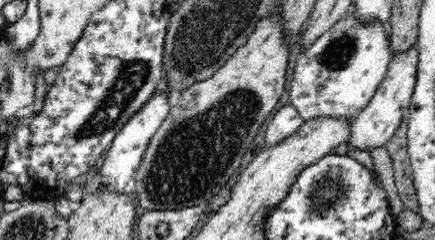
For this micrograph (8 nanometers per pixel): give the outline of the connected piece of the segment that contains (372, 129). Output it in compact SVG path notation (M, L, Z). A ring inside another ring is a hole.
M417 47L396 55L389 64L386 78L379 84L373 99L351 120L351 136L348 148L356 151L366 151L370 155L372 150L384 148L394 137L398 128L406 118L406 110L410 106L411 96L416 86L416 66L418 62Z

